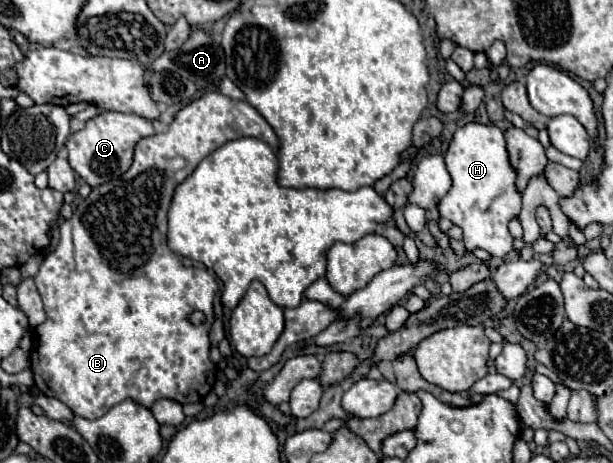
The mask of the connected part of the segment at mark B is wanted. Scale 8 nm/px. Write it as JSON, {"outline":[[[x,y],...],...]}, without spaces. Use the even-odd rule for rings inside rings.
{"outline":[[[209,91],[199,101],[181,109],[167,133],[141,139],[135,147],[129,171],[95,187],[89,197],[77,205],[73,217],[59,227],[59,243],[55,251],[44,258],[35,275],[47,321],[33,329],[31,371],[43,395],[59,399],[79,417],[99,419],[107,409],[129,397],[145,407],[151,407],[163,397],[185,405],[203,401],[213,389],[217,367],[209,361],[209,329],[213,321],[213,299],[219,291],[218,281],[206,268],[185,267],[181,257],[167,247],[167,211],[175,187],[183,183],[209,153],[239,137],[257,137],[275,151],[279,149],[275,131],[255,107],[247,101],[235,101],[217,91]],[[193,311],[205,311],[207,323],[199,327],[191,325],[189,315]]]}

